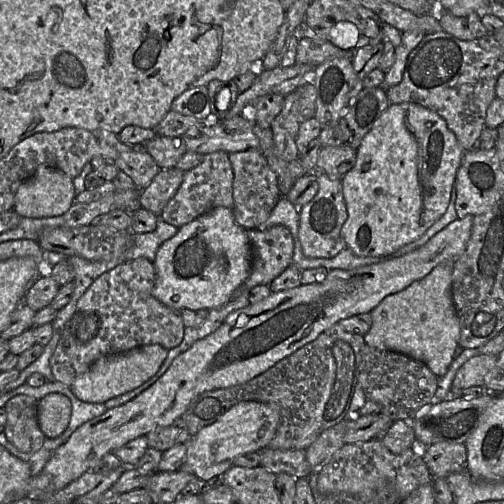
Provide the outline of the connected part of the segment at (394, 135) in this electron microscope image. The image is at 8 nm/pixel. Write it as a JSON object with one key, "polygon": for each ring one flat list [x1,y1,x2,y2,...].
{"polygon":[[404,102,390,104,374,123,370,131,364,136,357,149,357,159,353,168,343,178,342,191,347,209,347,219,341,228,341,235,347,248,354,254,362,257,375,257,391,254,403,246,419,239,447,210,451,198,452,187,455,184,458,169,466,152,459,144,455,134,448,128,446,121,435,111,422,105]]}

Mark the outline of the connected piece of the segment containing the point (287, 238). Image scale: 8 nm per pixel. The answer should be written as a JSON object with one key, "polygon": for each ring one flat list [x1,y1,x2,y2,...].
{"polygon":[[275,225,267,230,247,230,251,246,251,272,262,275,261,285,270,285,292,264,294,241,290,230]]}

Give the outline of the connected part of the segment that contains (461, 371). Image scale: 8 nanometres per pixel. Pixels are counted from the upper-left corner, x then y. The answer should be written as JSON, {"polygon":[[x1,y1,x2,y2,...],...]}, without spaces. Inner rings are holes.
{"polygon":[[485,354,470,358,458,369,451,385,451,392,462,395,470,387,483,386,485,376,495,367,498,359,499,356]]}

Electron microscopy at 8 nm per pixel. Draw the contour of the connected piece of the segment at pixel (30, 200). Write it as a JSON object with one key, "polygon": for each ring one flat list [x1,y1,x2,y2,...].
{"polygon":[[39,166,18,188,13,210,26,218,60,216,74,204,75,197,71,177,57,168]]}

